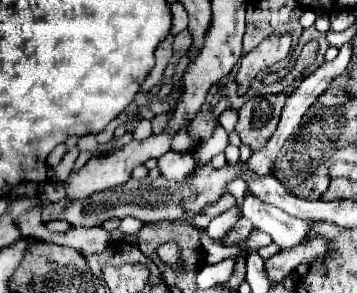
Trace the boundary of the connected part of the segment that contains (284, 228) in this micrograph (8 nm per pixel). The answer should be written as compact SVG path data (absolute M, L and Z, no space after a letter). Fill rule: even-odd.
M253 195L244 198L243 213L248 220L254 222L256 230L268 232L282 250L294 248L298 242L302 242L306 230L312 224L312 220L302 222L300 218L288 216L280 208L274 208Z

